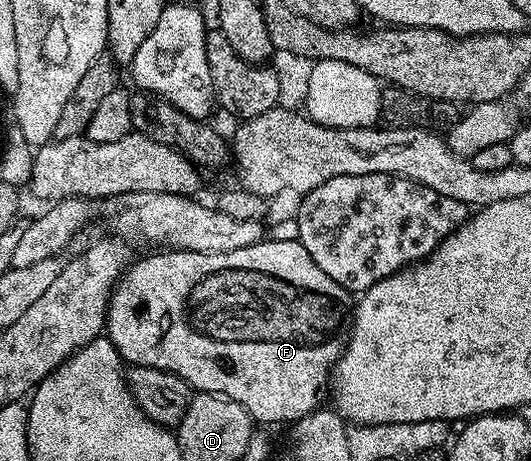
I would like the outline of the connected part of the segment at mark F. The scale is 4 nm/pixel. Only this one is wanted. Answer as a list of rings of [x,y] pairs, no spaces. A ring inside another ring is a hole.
[[[264,238],[258,244],[245,246],[241,250],[229,250],[228,252],[189,252],[186,250],[159,250],[156,256],[147,256],[130,265],[122,273],[121,279],[114,285],[111,293],[111,301],[107,304],[107,323],[105,325],[106,339],[116,348],[120,356],[128,365],[141,368],[156,368],[162,372],[168,372],[174,376],[180,376],[187,383],[188,389],[195,392],[214,392],[216,396],[227,396],[233,402],[237,402],[249,413],[252,421],[263,424],[283,424],[299,420],[302,416],[320,407],[319,387],[324,387],[325,380],[318,374],[322,368],[330,369],[336,363],[340,355],[340,345],[330,344],[335,331],[343,324],[343,311],[348,311],[349,293],[313,258],[309,258],[309,250],[298,240],[293,242],[277,242],[270,238]]]

